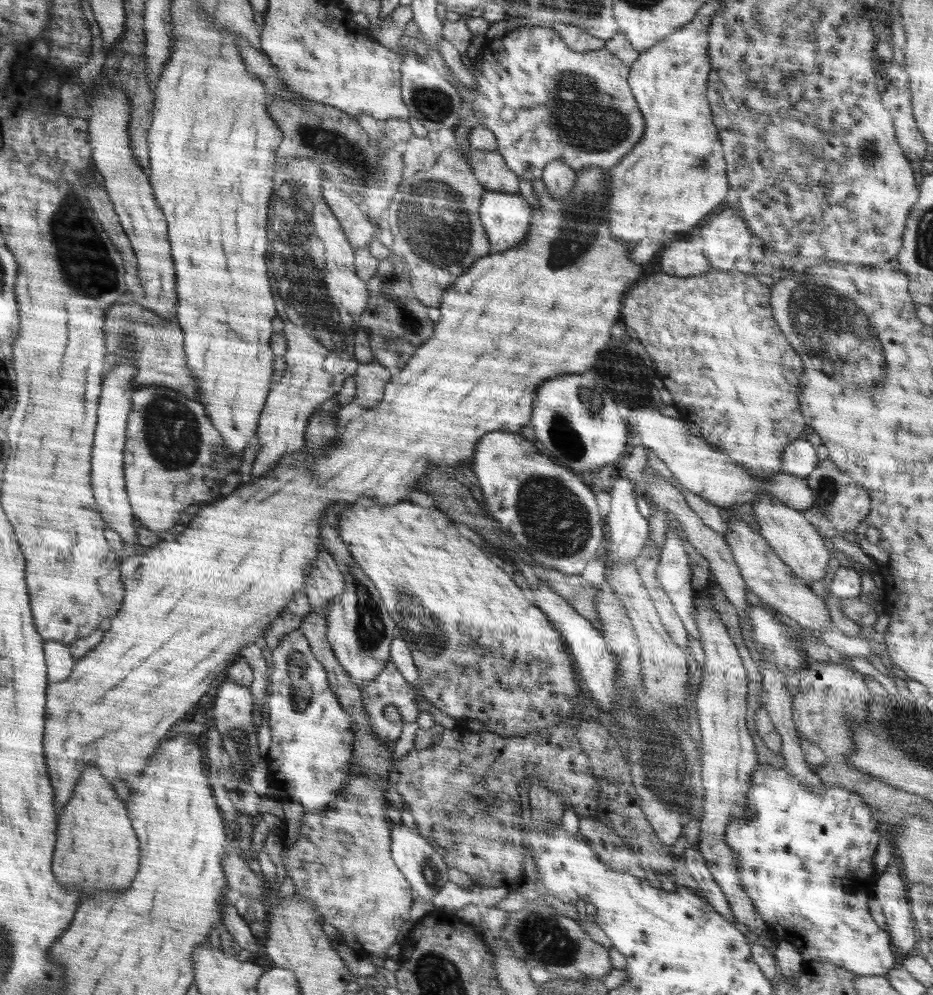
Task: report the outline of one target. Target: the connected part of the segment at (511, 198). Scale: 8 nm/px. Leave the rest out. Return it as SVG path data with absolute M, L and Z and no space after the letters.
M485 191L479 217L491 243L491 254L515 249L523 243L531 223L533 207L519 194Z

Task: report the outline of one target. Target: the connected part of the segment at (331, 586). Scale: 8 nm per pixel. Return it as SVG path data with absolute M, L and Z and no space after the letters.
M324 546L320 554L316 555L311 569L306 576L305 593L310 600L311 607L316 612L327 613L331 602L342 595L346 587L346 577L338 567L336 558Z

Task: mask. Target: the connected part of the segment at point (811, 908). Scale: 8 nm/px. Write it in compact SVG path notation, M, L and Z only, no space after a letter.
M756 765L751 774L752 780L748 788L748 802L746 802L746 811L752 812L750 818L736 818L730 822L730 826L726 828L726 844L732 849L734 859L738 861L738 876L740 884L743 886L743 891L752 900L754 908L761 914L766 932L773 938L788 942L796 950L800 952L803 960L808 964L811 961L827 960L834 963L836 966L841 966L856 975L886 975L894 967L899 965L902 958L898 958L894 947L890 942L890 936L881 930L876 922L872 919L868 910L868 900L875 896L877 883L875 882L874 866L872 859L876 853L876 846L882 834L884 834L883 824L876 818L874 812L868 808L863 800L862 795L850 792L841 787L826 787L822 792L812 792L808 790L804 783L801 783L792 773L786 769L779 769L770 765Z

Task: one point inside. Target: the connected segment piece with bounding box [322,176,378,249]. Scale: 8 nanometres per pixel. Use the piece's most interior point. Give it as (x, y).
(361, 230)

